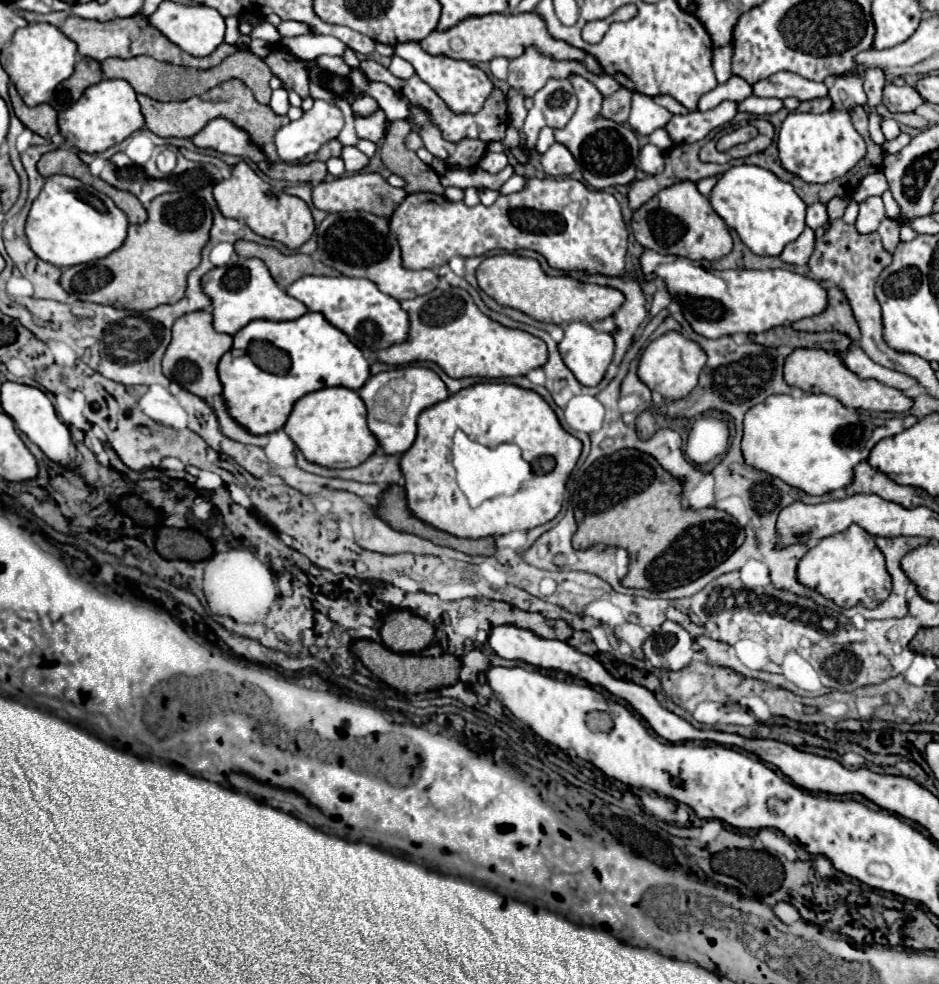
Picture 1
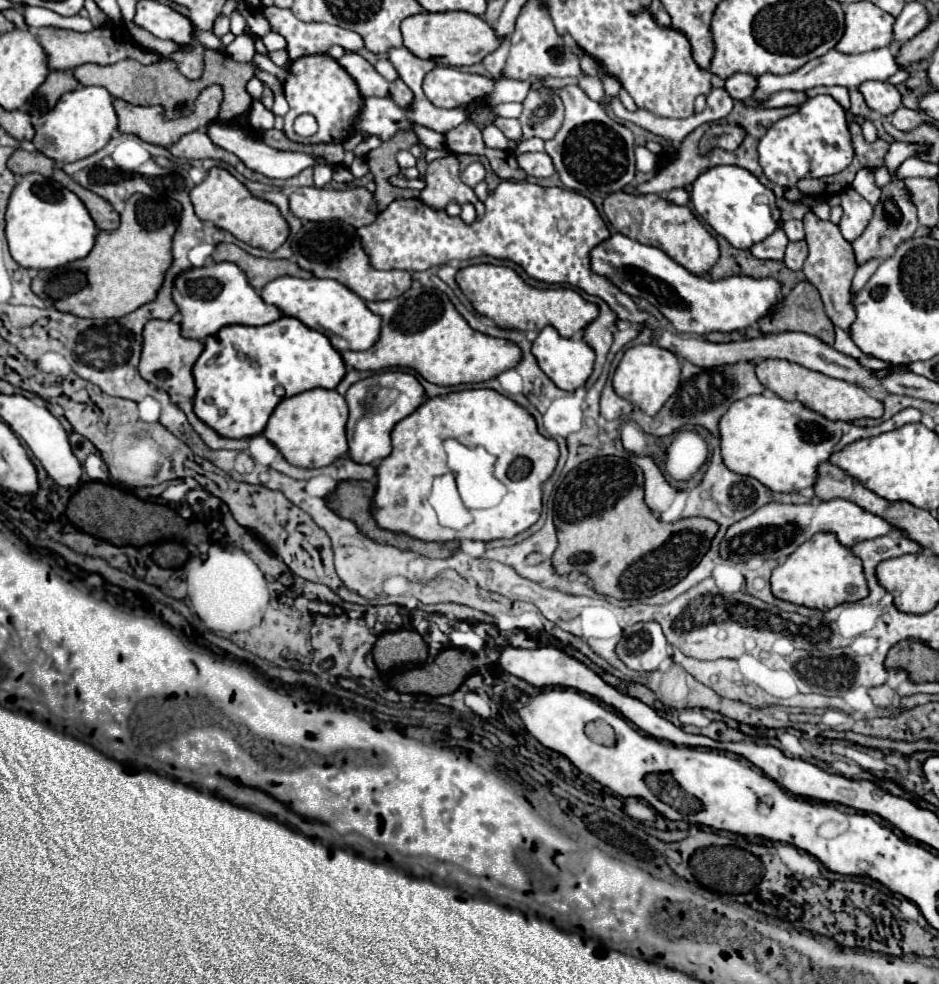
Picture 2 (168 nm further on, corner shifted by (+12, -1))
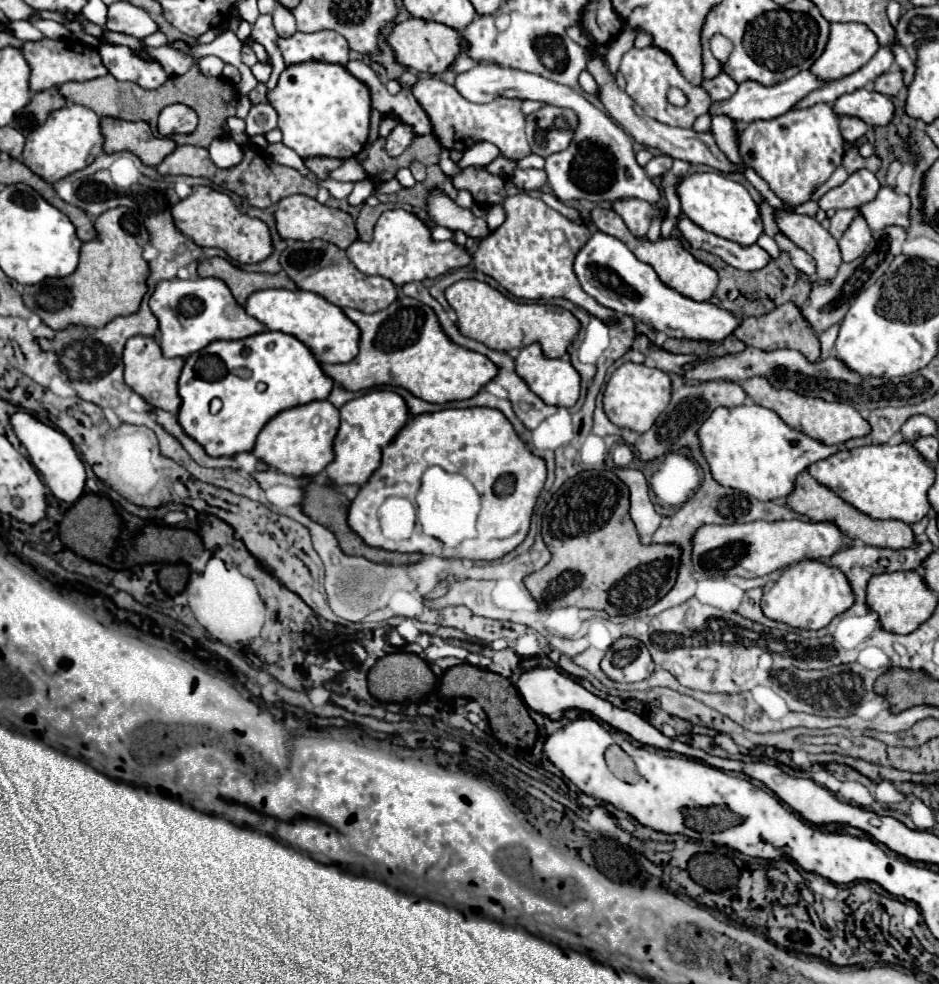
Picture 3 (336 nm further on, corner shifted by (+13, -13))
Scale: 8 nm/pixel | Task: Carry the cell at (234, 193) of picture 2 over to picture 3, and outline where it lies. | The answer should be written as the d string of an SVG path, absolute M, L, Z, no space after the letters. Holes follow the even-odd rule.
M195 186L191 196L181 200L173 206L173 218L177 228L193 238L199 246L215 246L225 250L233 260L241 264L257 264L267 260L273 254L273 240L269 234L269 228L263 220L251 218L233 204L233 200L219 190L213 190L209 186Z

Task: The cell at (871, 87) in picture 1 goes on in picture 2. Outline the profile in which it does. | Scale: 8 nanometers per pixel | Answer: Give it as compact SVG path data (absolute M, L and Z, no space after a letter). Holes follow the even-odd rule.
M850 90L850 114L860 116L860 118L870 118L870 108L866 106L862 94L858 90Z

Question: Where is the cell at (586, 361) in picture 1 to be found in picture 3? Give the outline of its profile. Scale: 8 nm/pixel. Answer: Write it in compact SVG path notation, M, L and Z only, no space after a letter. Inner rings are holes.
M539 344L525 346L519 356L515 358L517 362L517 374L529 384L529 388L545 402L553 406L573 406L579 400L579 388L581 388L581 376L579 372L571 366L569 360L563 358L547 358L541 350Z

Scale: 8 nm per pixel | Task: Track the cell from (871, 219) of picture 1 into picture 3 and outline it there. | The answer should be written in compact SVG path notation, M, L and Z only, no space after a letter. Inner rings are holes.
M857 214L851 222L851 226L847 228L847 232L843 234L843 238L839 240L839 248L841 248L841 256L845 262L851 262L855 258L859 258L867 244L871 240L871 228L867 226L863 214Z

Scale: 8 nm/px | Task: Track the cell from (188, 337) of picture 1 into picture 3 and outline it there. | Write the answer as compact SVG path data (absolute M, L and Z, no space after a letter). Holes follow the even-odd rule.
M133 336L133 338L127 340L125 352L123 352L125 384L129 388L133 388L133 392L143 396L149 404L153 404L155 408L177 414L179 406L181 406L177 380L179 380L179 370L183 370L183 362L185 362L183 358L163 358L161 346L155 338L151 338L151 336Z

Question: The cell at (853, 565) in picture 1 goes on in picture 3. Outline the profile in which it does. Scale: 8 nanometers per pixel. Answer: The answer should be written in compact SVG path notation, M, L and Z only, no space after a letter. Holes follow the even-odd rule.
M801 560L783 570L781 578L763 594L761 608L771 620L785 622L793 628L819 630L825 628L835 616L849 610L853 602L855 594L851 590L851 584L839 568L829 566L821 560Z

